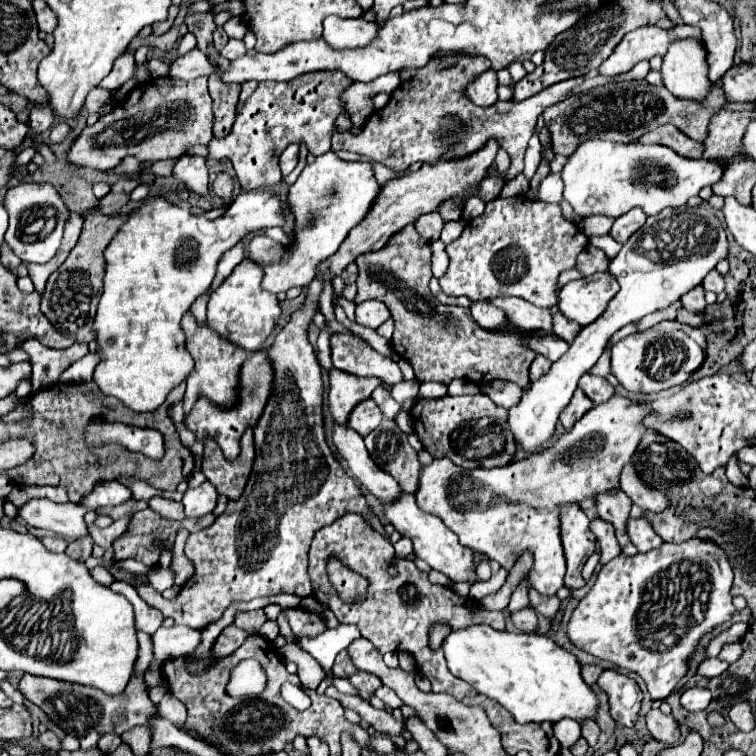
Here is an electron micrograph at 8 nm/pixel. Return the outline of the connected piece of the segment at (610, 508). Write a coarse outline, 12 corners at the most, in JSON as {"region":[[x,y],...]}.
{"region":[[623,491],[599,495],[599,516],[615,527],[623,555],[637,555],[625,535],[633,504]]}

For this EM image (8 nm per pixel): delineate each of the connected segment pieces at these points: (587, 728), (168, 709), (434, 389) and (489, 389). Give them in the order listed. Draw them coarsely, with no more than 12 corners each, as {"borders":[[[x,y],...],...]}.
{"borders":[[[595,721],[583,725],[583,739],[591,747],[599,739],[599,725]],[[171,693],[157,705],[160,716],[183,731],[187,711]],[[421,383],[417,397],[439,399],[447,395],[447,385]],[[493,381],[485,393],[501,407],[511,409],[521,401],[515,383]]]}

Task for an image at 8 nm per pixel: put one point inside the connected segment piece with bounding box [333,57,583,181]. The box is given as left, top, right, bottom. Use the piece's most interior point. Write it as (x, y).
(426, 114)

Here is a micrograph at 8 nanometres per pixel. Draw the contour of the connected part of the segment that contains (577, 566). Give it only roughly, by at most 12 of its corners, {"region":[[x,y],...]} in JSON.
{"region":[[579,505],[561,507],[565,587],[581,589],[595,535]]}

